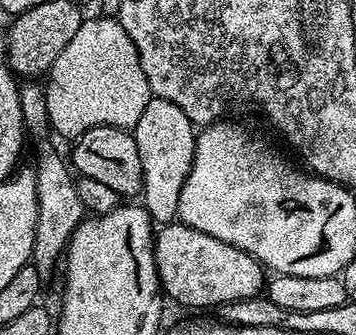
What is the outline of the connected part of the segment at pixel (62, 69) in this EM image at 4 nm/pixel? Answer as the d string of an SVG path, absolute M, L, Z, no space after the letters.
M88 16L77 27L77 35L69 39L65 51L57 55L51 72L46 74L45 90L51 128L68 139L102 125L130 130L153 96L145 71L141 71L137 47L114 16Z

